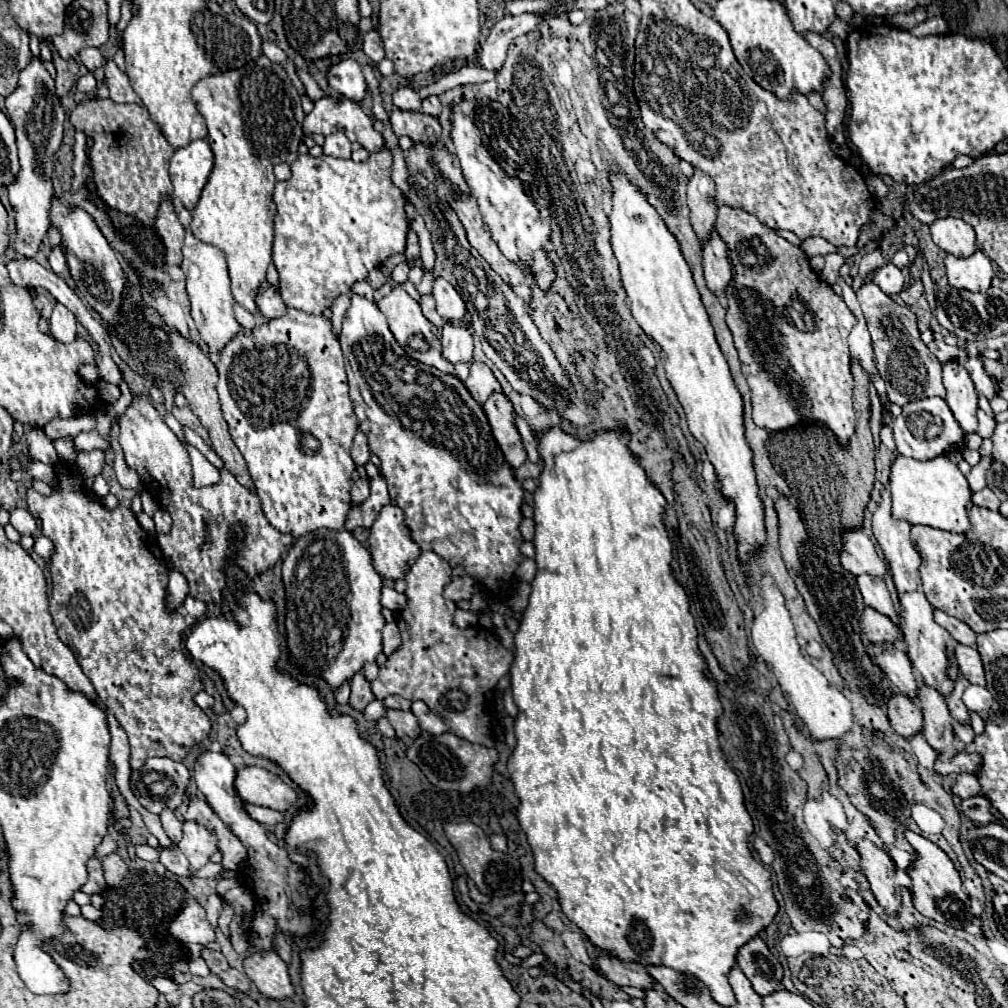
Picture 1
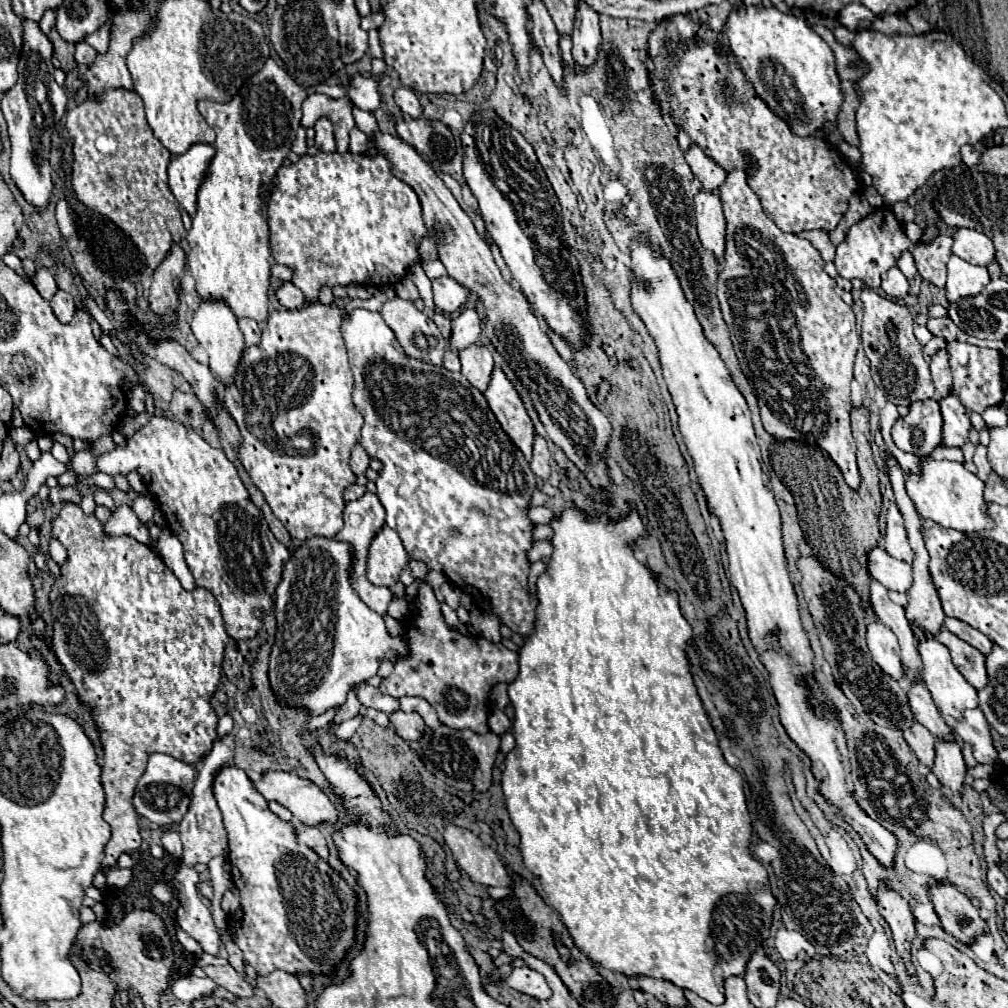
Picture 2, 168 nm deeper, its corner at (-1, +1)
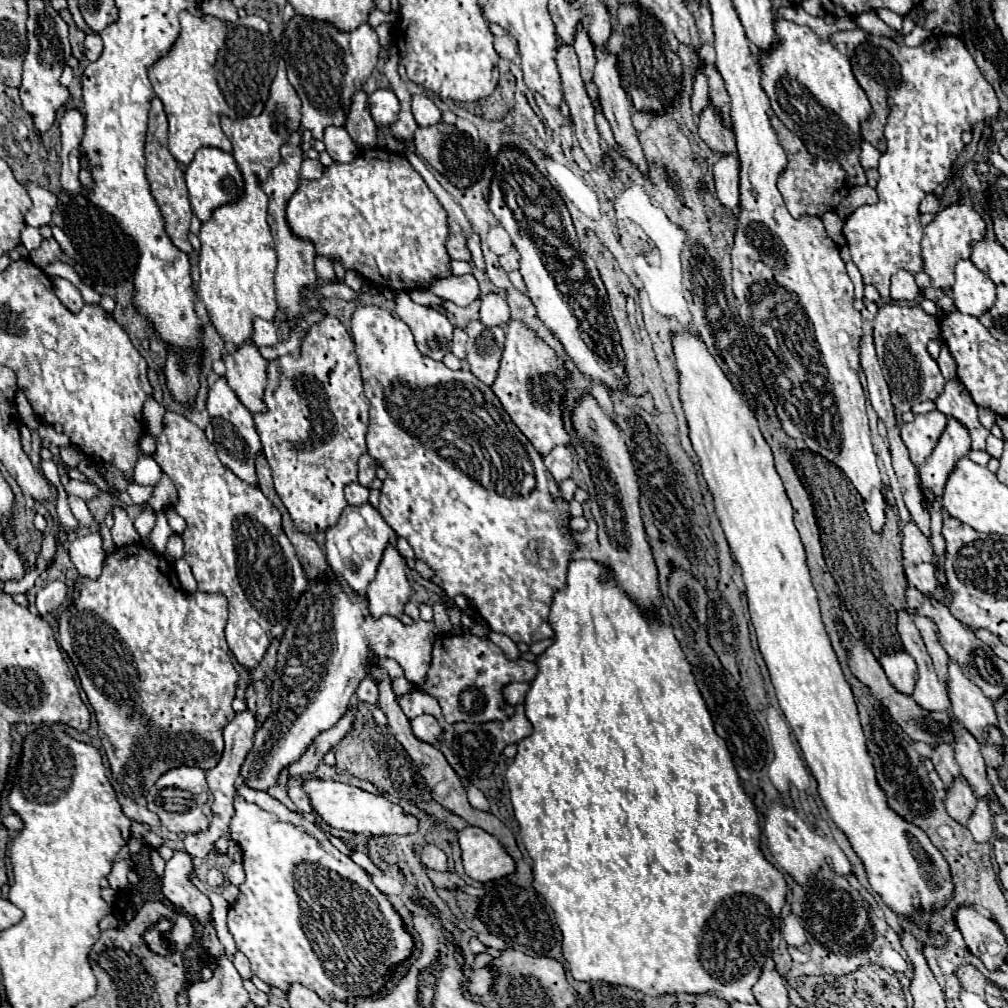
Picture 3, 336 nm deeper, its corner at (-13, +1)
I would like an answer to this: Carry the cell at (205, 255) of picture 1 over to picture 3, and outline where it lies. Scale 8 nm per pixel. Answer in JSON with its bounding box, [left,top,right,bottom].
[223,340,267,412]

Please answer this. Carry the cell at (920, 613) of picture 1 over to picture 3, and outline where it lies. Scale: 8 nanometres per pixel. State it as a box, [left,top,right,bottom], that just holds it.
[949,662,997,744]

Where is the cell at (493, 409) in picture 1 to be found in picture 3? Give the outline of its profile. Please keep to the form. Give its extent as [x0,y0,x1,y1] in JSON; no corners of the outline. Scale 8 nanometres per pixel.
[491,320,571,456]

